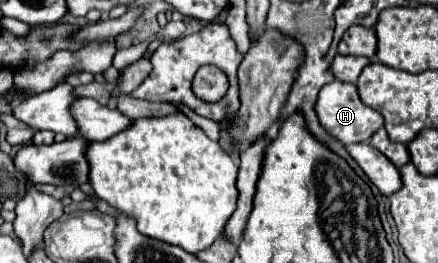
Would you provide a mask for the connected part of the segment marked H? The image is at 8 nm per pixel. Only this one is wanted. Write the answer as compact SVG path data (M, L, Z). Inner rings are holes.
M333 80L331 84L321 88L317 104L315 104L315 112L317 112L321 126L345 146L355 144L355 142L367 142L383 126L383 116L359 100L357 86L345 84L339 80Z

